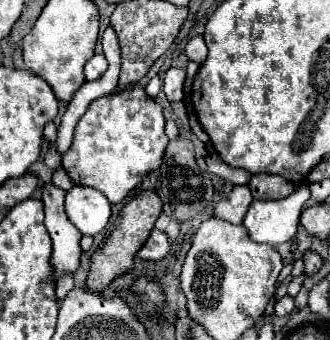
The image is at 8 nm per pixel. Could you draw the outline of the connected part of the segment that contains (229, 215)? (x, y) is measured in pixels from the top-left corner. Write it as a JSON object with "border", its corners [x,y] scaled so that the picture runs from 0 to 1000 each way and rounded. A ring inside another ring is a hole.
{"border":[[[712,547],[688,582],[676,582],[670,594],[658,594],[652,618],[645,618],[645,641],[700,653],[700,659],[730,659],[755,600],[767,594],[755,547]]]}

